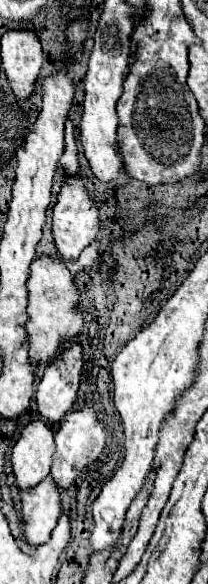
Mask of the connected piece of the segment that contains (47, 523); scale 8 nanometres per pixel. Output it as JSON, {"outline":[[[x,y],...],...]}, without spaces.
{"outline":[[[49,477],[31,491],[21,493],[23,535],[27,543],[45,543],[51,537],[61,515],[59,499],[59,491]]]}

